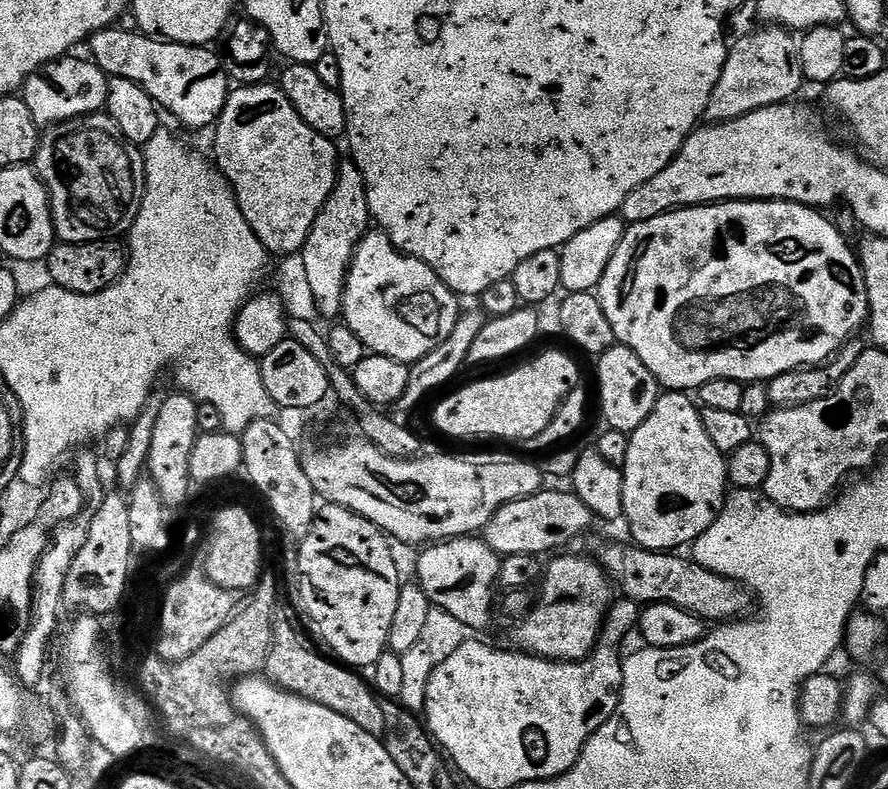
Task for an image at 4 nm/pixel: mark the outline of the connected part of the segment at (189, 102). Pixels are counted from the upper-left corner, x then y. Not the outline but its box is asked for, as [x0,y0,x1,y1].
[86,26,230,129]

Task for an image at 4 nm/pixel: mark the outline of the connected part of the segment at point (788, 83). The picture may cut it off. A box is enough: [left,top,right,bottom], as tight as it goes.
[704,26,805,122]

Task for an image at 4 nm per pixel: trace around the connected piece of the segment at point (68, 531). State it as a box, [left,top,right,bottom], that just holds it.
[14,518,89,690]

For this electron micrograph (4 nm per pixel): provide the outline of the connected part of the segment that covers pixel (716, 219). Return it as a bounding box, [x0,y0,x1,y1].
[598,200,868,393]

